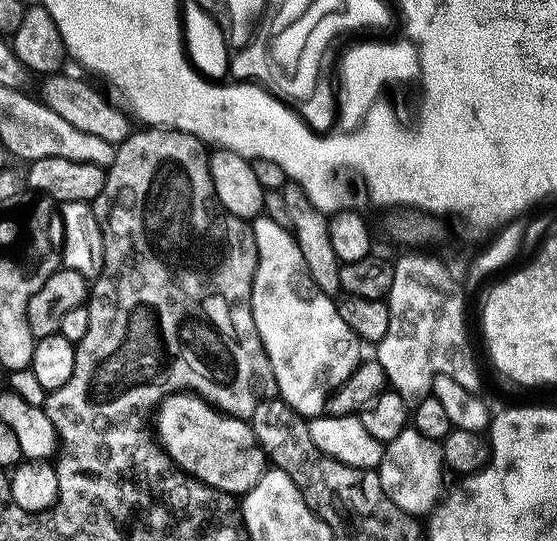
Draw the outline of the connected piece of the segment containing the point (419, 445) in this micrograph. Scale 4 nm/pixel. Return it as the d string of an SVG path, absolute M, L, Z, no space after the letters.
M411 425L406 427L403 433L399 433L395 441L385 444L379 474L387 497L408 515L428 516L447 491L447 486L445 487L447 468L441 443L436 439L423 437L423 433L419 433Z

